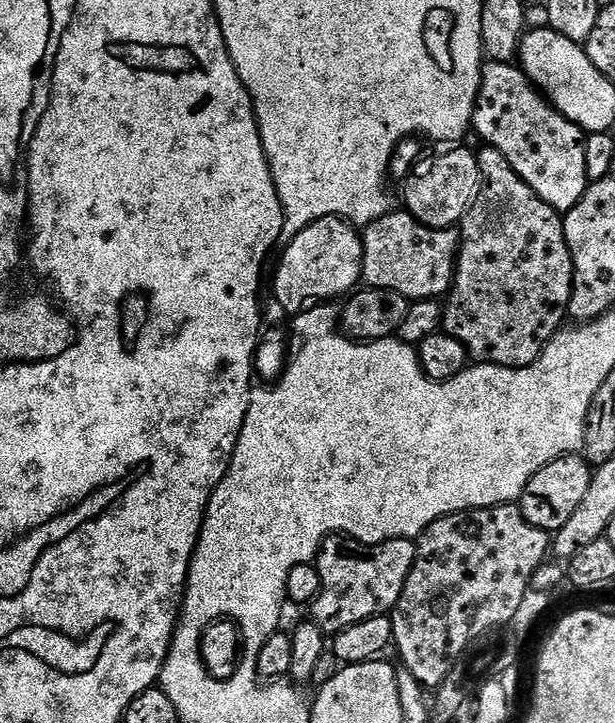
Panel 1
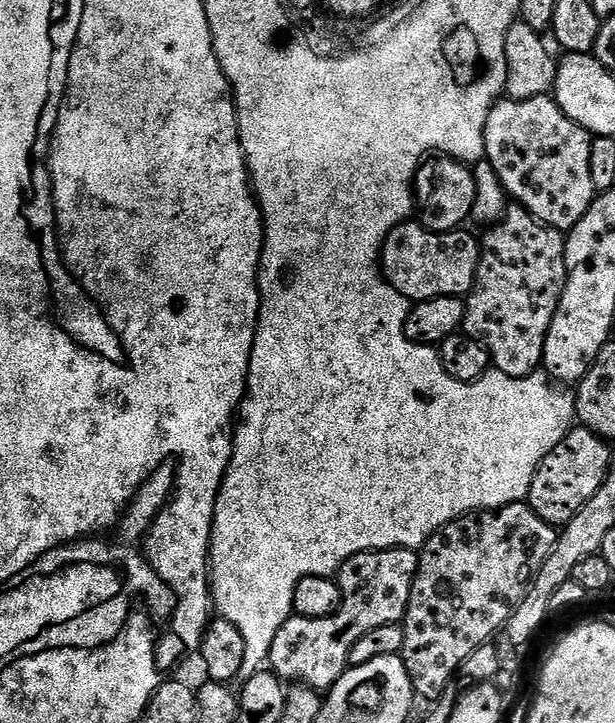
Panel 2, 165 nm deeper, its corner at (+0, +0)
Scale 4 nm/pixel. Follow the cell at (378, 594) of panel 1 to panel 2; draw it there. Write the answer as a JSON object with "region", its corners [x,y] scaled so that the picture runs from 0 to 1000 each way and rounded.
{"region":[[[667,758],[576,766],[543,798],[556,816],[551,844],[541,852],[515,858],[478,849],[463,860],[446,882],[446,893],[439,893],[434,917],[441,928],[463,943],[496,946],[512,957],[532,959],[567,923],[569,899],[576,899],[576,888],[589,877],[655,859],[681,776],[681,768]]]}

